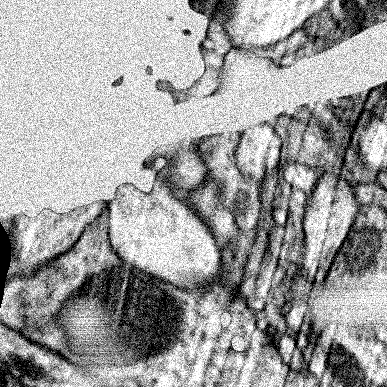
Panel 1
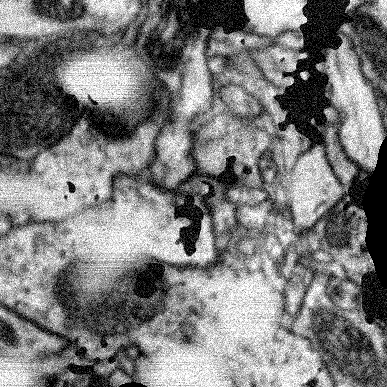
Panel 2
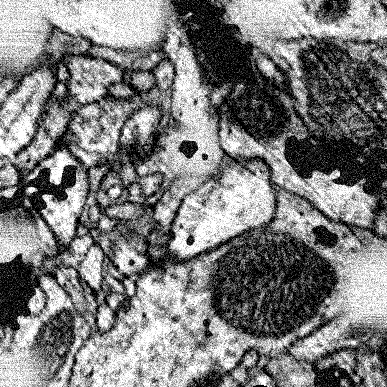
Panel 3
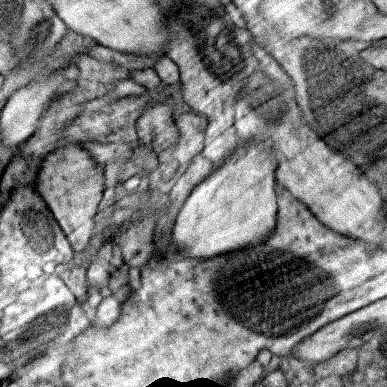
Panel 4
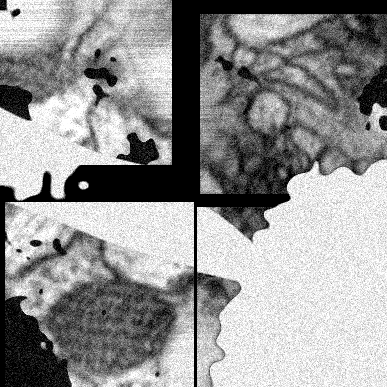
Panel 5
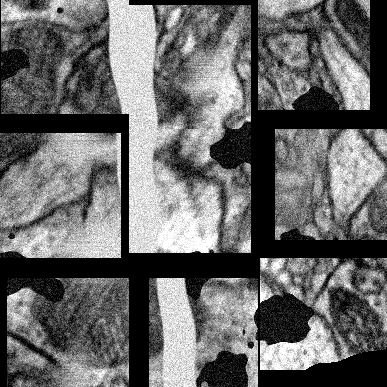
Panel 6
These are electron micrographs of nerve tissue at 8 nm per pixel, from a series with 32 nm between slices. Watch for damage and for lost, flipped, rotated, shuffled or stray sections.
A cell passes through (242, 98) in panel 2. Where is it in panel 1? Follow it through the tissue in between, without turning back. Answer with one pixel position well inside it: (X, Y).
(259, 149)

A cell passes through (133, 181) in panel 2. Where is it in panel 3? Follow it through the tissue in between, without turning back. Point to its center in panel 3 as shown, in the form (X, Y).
(233, 200)

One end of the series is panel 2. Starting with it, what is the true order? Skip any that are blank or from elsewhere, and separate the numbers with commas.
2, 6, 3, 4, 1, 5

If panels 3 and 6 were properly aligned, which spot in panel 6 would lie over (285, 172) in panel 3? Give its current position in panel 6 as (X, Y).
(74, 180)

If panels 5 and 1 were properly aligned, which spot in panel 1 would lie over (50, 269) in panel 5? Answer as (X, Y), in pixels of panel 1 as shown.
(63, 267)

